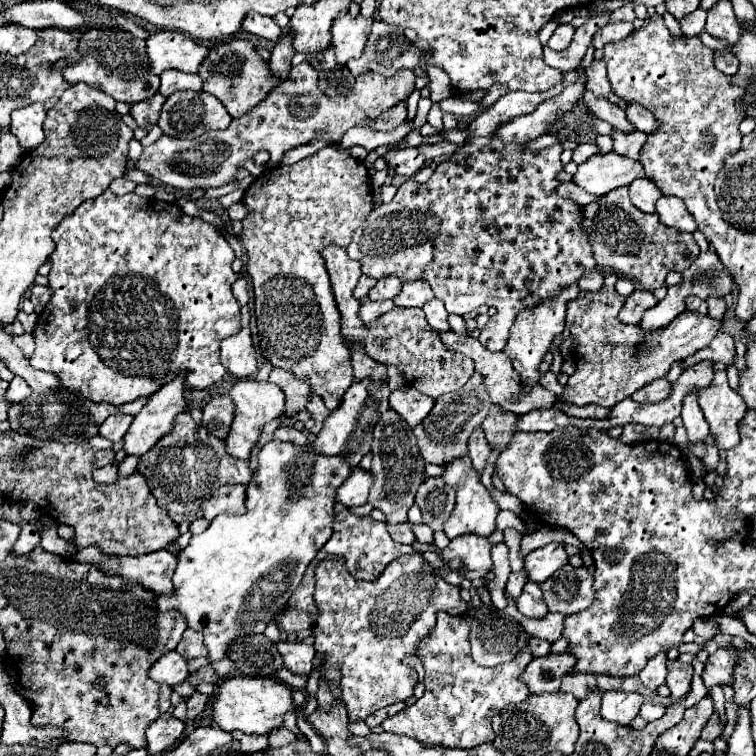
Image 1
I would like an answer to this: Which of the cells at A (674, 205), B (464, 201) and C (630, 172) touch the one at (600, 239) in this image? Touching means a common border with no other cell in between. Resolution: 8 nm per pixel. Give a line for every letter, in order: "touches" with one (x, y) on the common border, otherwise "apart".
A: touches (670, 227)
B: touches (587, 238)
C: touches (613, 188)

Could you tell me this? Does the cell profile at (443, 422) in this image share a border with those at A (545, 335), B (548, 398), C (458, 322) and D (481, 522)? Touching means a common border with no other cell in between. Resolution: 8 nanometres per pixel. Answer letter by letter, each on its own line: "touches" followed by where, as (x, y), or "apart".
A: apart
B: touches (485, 384)
C: apart
D: touches (457, 457)

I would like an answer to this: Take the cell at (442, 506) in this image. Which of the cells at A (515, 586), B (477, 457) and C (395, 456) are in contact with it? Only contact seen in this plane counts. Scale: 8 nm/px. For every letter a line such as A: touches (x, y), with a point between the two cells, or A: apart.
A: apart
B: apart
C: touches (417, 489)

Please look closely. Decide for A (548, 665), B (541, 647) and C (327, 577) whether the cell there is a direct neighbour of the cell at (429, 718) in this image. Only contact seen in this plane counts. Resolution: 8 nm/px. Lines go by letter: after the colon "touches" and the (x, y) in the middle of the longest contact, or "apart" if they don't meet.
A: touches (520, 676)
B: touches (530, 648)
C: touches (435, 625)

